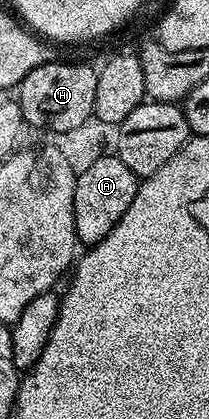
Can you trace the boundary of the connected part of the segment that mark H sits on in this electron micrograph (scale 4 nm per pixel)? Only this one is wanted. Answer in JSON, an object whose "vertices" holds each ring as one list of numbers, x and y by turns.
{"vertices":[[62,59,47,61,41,67,29,71,29,75,25,75,25,79,17,87,17,100,24,122,30,128,32,125,35,129,48,129,53,135,80,126,93,117,97,79,95,65,74,65,73,62]]}

